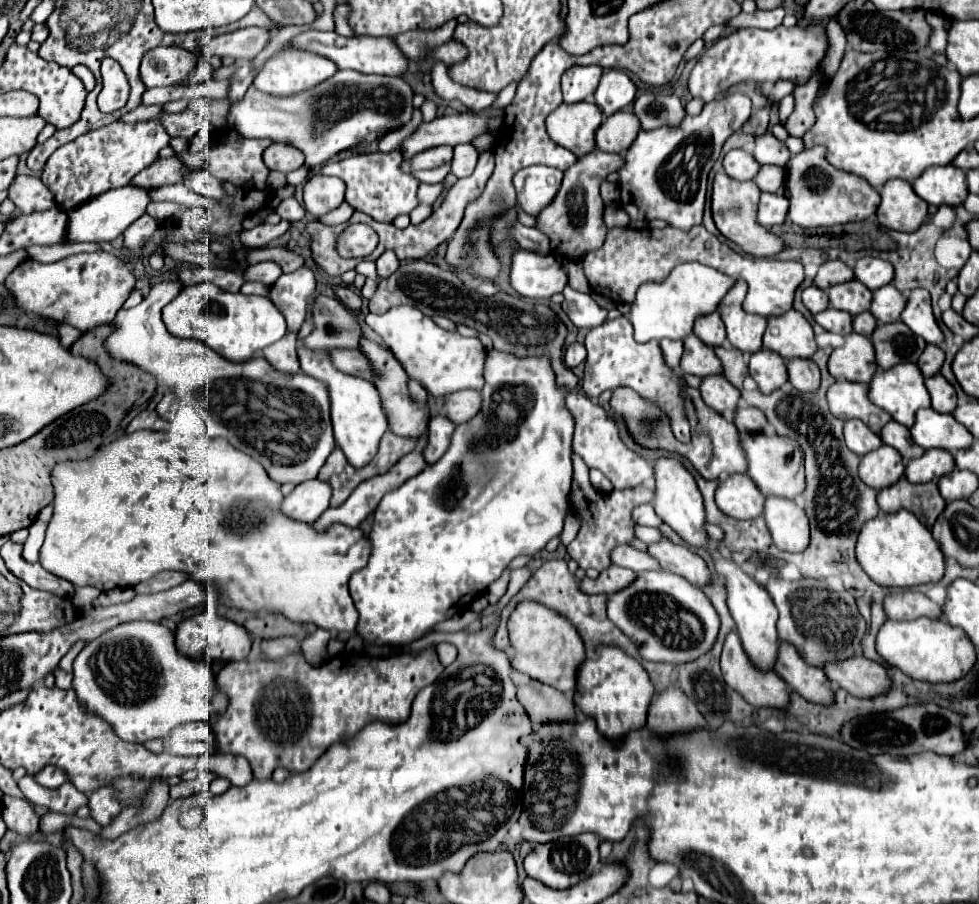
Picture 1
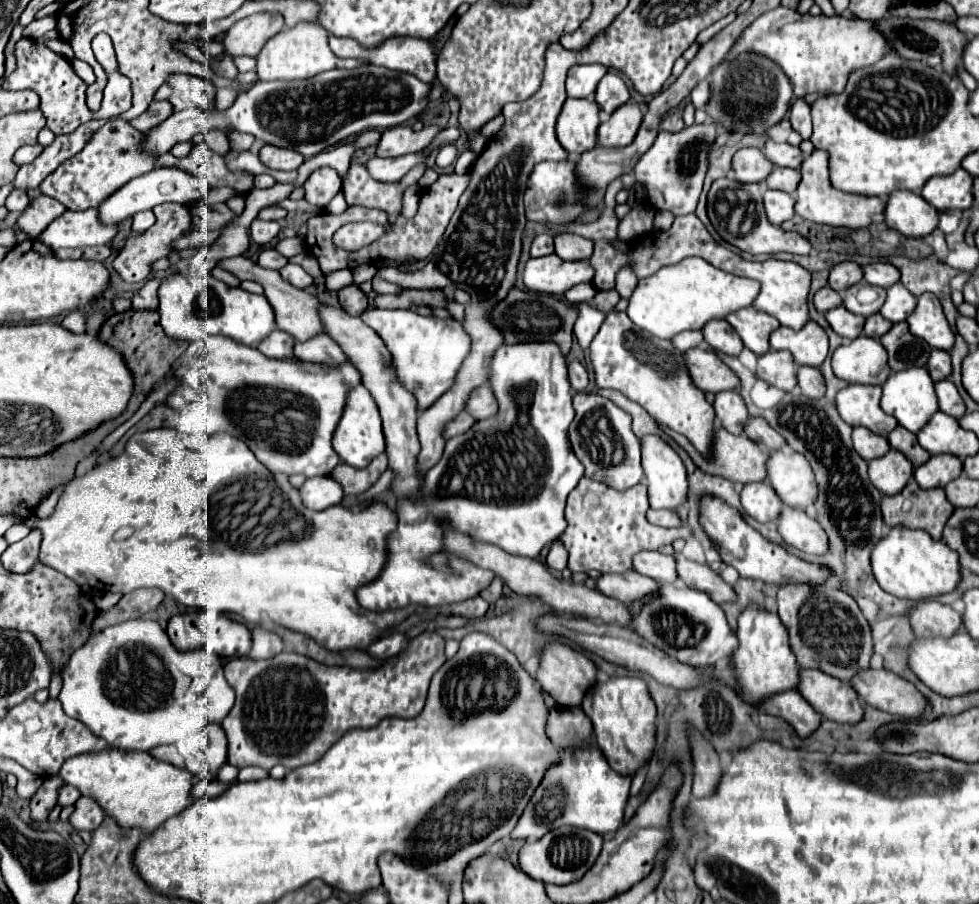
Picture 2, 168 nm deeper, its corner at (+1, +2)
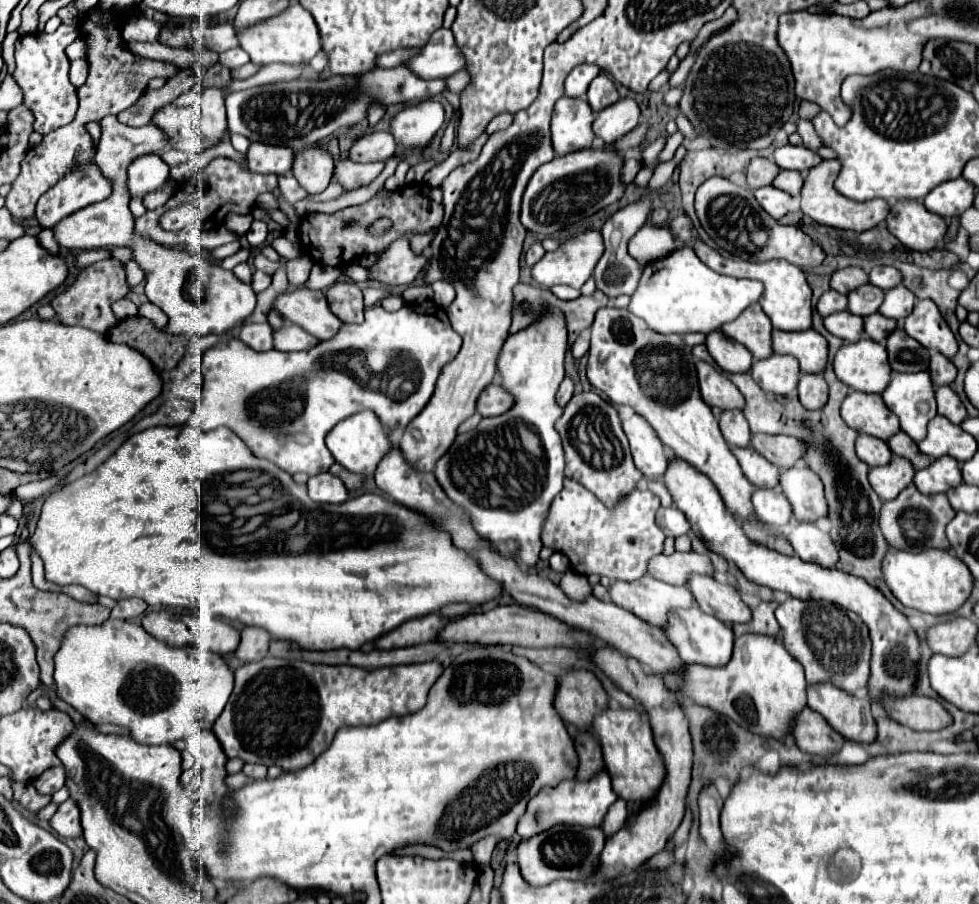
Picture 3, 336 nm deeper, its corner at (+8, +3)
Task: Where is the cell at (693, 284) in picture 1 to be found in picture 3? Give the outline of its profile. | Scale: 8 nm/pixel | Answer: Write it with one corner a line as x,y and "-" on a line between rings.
677,248
669,256
645,266
627,310
645,320
647,326
659,334
707,334
721,328
723,322
735,320
747,306
759,300
761,292
763,284
759,280
721,276
699,262
691,248

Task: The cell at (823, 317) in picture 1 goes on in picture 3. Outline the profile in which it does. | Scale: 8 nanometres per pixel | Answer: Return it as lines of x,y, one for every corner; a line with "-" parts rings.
841,310
837,314
823,318
823,324
833,336
847,340
847,342
855,342
865,336
863,334
863,318
847,312
847,310

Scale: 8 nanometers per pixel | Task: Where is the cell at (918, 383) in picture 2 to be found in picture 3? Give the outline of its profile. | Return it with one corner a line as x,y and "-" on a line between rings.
927,372
917,374
891,374
891,382
885,388
883,402
899,418
901,430
915,442
927,434
927,422
937,414
935,390

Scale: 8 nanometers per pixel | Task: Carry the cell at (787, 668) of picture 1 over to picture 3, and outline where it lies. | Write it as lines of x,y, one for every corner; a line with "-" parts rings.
823,682
823,684
811,684
807,686
807,706
815,712
819,712
833,730
837,730
843,738
855,740
855,742
873,742
875,740
875,720
871,716
871,700
869,698
857,698
845,690
839,690
837,686

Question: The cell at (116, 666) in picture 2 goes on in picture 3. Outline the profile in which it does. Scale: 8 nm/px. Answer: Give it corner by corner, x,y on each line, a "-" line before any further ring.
105,620
99,626
73,626
65,638
63,644
59,648
59,652
55,654
55,688
57,688
57,696
67,702
69,706
73,706
79,714
83,714
89,722
93,724
119,724
123,728
129,730
129,736
139,742
139,744
173,744
175,740
181,740
185,734
193,732
193,730
209,730
215,722
215,718
223,712
223,706
229,700
229,694
233,690
233,678
231,678
231,670
225,664
225,660
211,652
211,650
201,650
197,646
181,646
181,648
169,648
167,644
159,642
157,638
153,638
141,624
137,622
129,622
129,620

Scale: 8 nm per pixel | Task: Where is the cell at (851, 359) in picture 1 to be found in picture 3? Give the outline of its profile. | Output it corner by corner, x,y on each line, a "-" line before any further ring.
869,338
843,344
833,358
833,370
841,382
861,392
881,394
891,378
887,350
883,350
883,344
871,342

